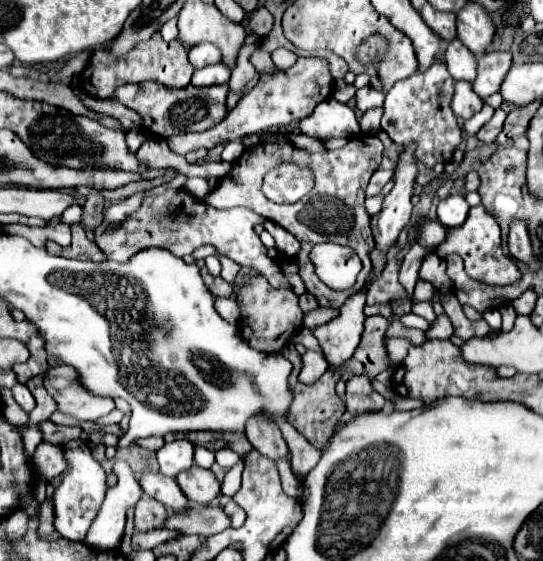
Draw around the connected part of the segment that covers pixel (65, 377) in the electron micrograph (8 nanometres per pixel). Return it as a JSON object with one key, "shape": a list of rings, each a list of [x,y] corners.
{"shape":[[[52,365],[44,375],[44,387],[56,401],[56,409],[78,421],[96,421],[114,409],[114,401],[106,397],[88,395],[76,383],[76,371],[68,365]]]}

